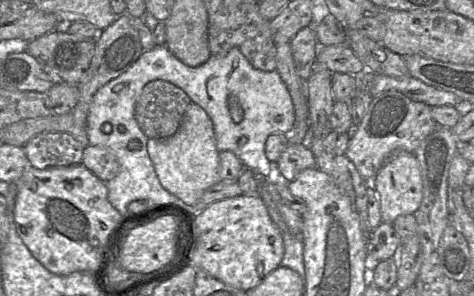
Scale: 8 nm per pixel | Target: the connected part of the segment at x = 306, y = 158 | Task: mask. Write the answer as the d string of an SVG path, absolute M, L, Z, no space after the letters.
M290 142L276 162L275 173L278 171L292 182L301 171L315 167L316 159L311 149L303 143Z

